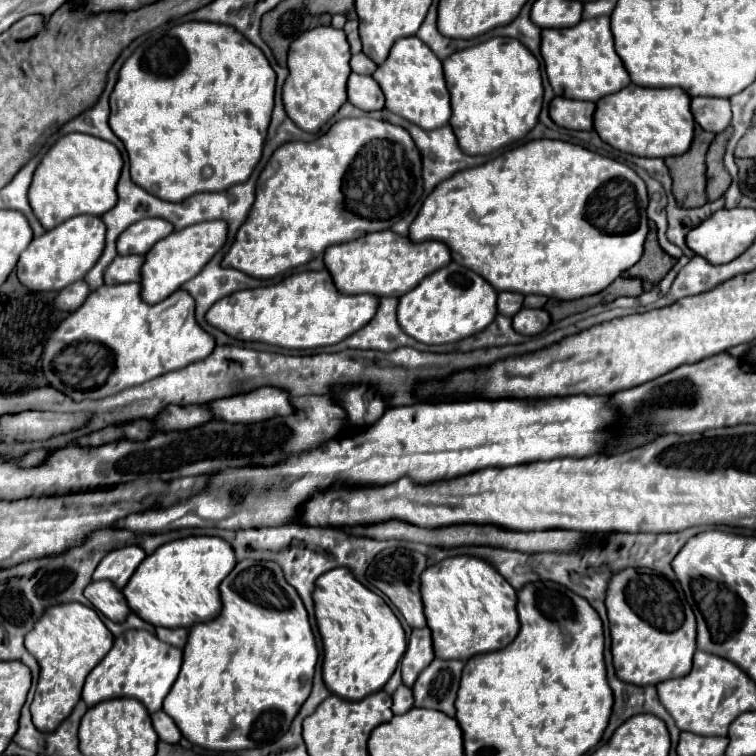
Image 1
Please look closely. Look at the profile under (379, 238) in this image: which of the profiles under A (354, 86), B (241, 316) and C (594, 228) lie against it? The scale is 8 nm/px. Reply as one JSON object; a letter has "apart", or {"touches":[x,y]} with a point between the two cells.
{"A":"apart","B":{"touches":[345,293]},"C":{"touches":[433,240]}}

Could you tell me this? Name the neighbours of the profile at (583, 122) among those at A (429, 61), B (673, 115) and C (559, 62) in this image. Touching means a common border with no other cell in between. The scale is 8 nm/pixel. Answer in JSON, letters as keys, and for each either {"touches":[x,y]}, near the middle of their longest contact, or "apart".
{"A":"apart","B":{"touches":[593,115]},"C":{"touches":[575,99]}}

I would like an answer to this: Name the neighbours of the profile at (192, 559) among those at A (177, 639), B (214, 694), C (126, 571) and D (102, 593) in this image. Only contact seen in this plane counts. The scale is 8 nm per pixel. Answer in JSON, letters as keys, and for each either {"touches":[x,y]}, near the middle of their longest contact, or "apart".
{"A":{"touches":[172,628]},"B":{"touches":[219,598]},"C":{"touches":[134,572]},"D":{"touches":[126,601]}}

